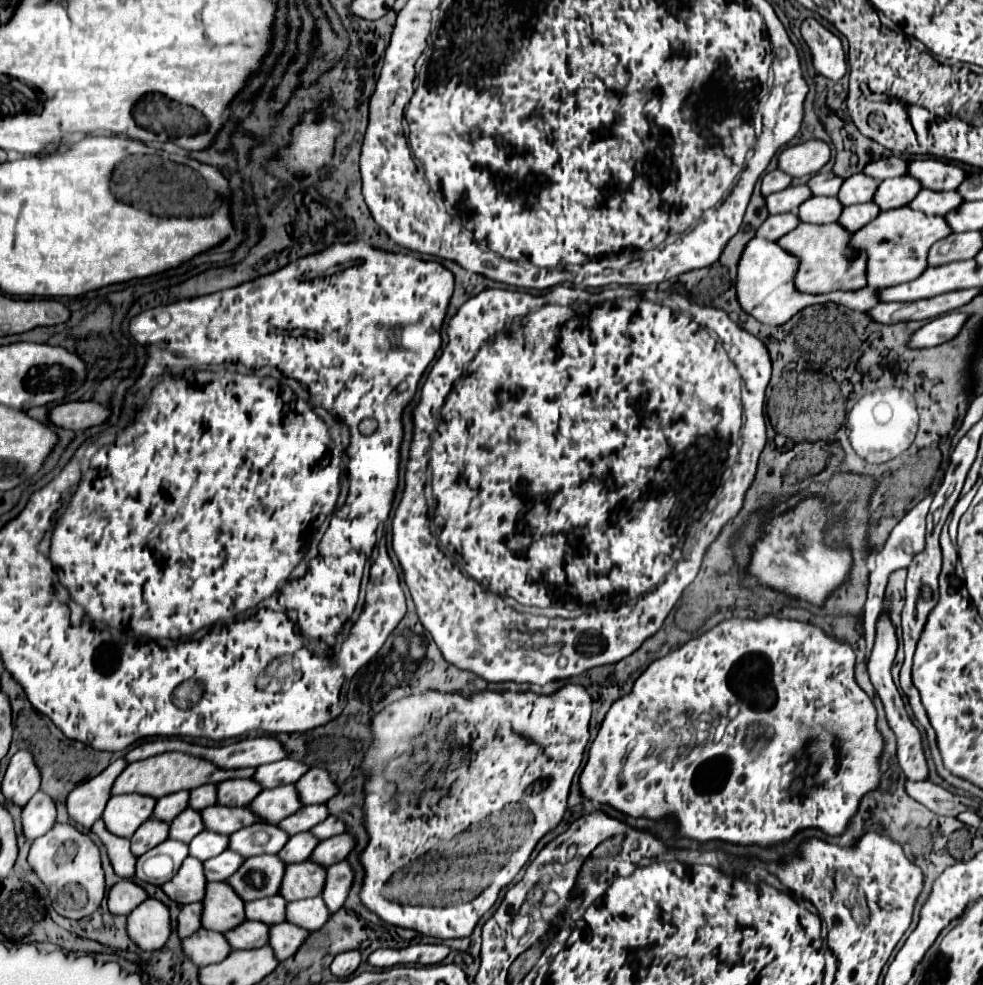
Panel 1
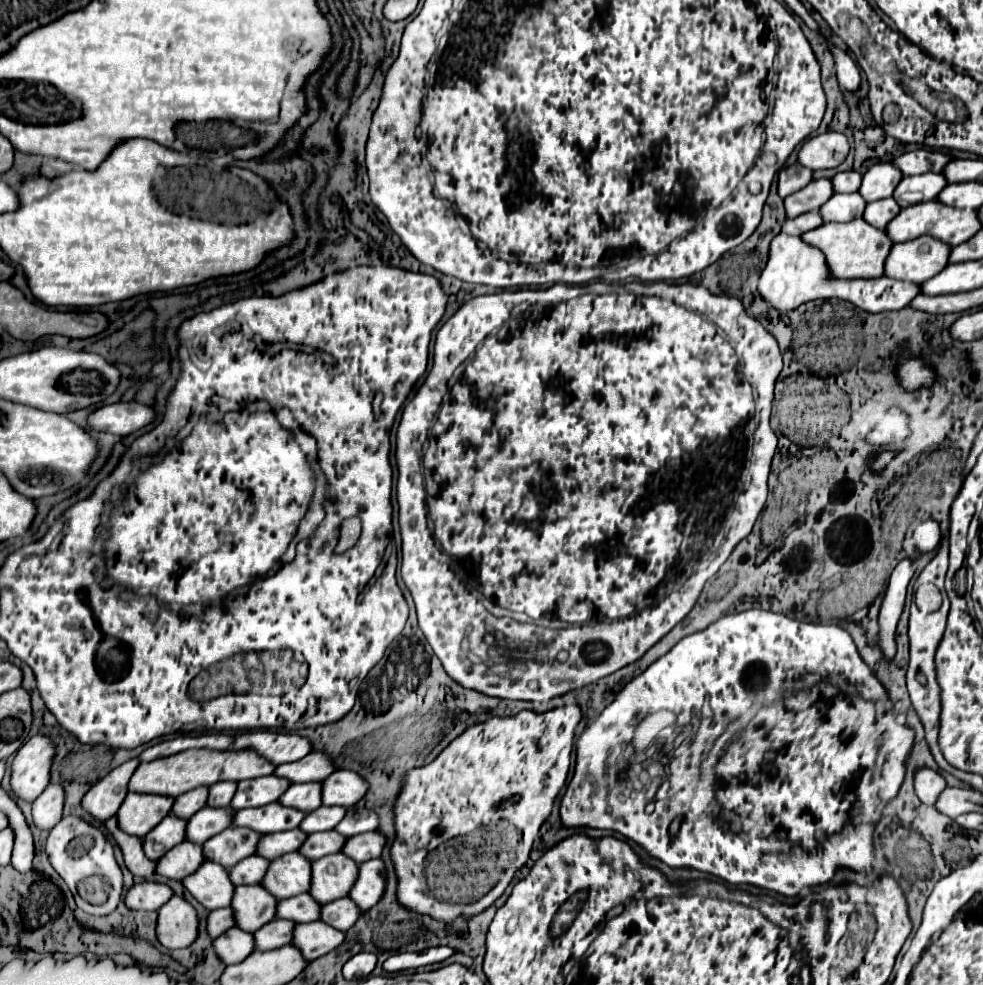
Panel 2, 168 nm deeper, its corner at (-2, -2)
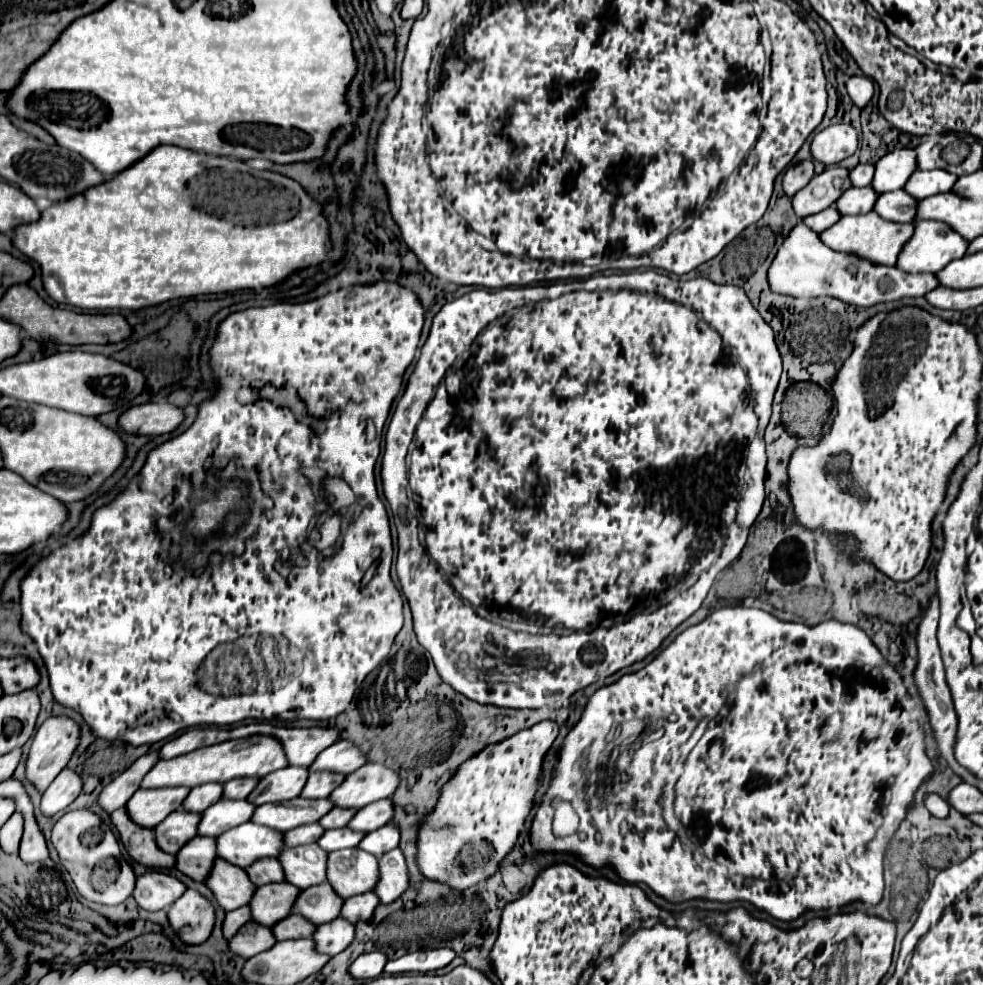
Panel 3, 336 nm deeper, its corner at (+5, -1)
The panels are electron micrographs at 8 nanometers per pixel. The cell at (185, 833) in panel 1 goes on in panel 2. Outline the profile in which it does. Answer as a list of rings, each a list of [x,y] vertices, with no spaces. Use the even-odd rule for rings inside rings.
[[[204,806],[198,810],[186,824],[186,840],[204,844],[214,834],[226,830],[230,826],[234,810],[232,808],[210,808]]]

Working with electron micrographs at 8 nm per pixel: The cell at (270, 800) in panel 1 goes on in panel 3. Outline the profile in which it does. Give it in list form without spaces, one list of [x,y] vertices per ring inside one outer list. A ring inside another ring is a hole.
[[[313,771],[309,775],[309,781],[307,781],[301,797],[325,799],[325,797],[329,797],[329,793],[333,793],[333,789],[337,789],[337,785],[341,785],[341,781],[345,781],[345,775],[341,775],[341,773]]]

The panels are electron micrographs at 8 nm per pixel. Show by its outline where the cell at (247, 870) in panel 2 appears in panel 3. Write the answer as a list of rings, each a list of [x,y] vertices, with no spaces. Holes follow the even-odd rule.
[[[259,859],[251,867],[245,869],[247,875],[255,885],[267,885],[267,883],[281,883],[285,881],[285,873],[277,859]]]

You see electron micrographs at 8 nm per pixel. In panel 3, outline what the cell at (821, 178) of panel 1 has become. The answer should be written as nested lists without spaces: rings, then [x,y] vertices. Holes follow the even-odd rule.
[[[859,163],[855,169],[851,169],[853,187],[867,187],[867,185],[871,185],[873,169],[875,169],[875,165],[863,165],[863,163]]]

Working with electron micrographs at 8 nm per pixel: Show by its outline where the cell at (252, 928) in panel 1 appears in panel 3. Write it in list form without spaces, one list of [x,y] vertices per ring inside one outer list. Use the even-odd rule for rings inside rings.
[[[293,913],[289,917],[285,917],[283,921],[279,921],[277,925],[273,925],[273,933],[277,937],[277,941],[285,941],[285,939],[303,939],[303,937],[311,937],[315,933],[317,925],[313,925],[309,919],[299,917],[299,913]]]

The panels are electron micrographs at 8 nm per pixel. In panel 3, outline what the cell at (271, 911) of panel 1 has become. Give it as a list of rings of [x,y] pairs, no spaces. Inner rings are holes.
[[[321,883],[305,889],[297,897],[293,913],[301,913],[311,923],[321,925],[337,919],[341,913],[341,905],[343,899],[337,897],[337,893],[333,893],[333,887],[329,883]]]

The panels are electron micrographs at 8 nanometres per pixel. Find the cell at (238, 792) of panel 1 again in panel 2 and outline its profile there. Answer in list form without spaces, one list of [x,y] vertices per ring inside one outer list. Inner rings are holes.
[[[262,776],[254,780],[240,780],[236,794],[230,802],[232,810],[240,808],[254,808],[254,806],[266,806],[270,802],[276,802],[284,790],[290,786],[288,780],[276,778],[276,776]]]

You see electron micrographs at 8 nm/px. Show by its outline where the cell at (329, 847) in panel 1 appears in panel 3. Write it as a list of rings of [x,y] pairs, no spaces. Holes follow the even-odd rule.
[[[387,823],[381,829],[367,833],[365,839],[359,843],[359,849],[367,851],[367,853],[373,853],[375,857],[381,857],[389,849],[395,849],[399,845],[399,839],[401,839],[401,835],[399,835],[397,825]]]

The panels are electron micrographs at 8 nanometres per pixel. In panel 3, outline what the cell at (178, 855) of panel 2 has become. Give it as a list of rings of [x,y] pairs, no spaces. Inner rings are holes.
[[[195,837],[177,853],[177,869],[195,881],[205,881],[217,859],[217,839]]]

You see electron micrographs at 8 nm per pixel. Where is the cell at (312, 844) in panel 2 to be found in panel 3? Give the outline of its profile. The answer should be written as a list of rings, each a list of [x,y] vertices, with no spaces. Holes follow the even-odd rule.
[[[349,827],[343,829],[331,829],[325,831],[325,835],[317,841],[325,851],[337,851],[337,849],[347,849],[347,847],[357,847],[361,843],[365,833],[355,833]]]

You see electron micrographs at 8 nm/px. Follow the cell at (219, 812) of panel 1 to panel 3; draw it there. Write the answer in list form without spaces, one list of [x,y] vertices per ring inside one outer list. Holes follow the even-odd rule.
[[[291,799],[285,803],[273,803],[273,805],[261,805],[257,807],[253,815],[253,823],[273,827],[279,831],[289,831],[299,825],[315,823],[319,821],[329,809],[333,809],[333,801],[329,799]]]

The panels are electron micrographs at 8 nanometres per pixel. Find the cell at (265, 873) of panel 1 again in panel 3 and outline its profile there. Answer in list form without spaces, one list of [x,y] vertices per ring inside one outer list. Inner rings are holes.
[[[317,843],[289,847],[279,855],[279,863],[285,871],[285,879],[297,885],[299,889],[307,889],[311,885],[319,885],[327,881],[325,861],[327,861],[327,853]]]

